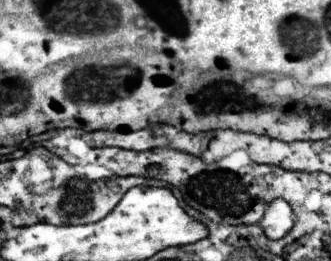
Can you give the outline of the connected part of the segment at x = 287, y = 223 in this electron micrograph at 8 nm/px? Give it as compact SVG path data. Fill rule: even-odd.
M274 199L268 205L260 221L260 227L270 239L282 239L294 227L294 223L296 223L296 215L292 207L284 199Z

